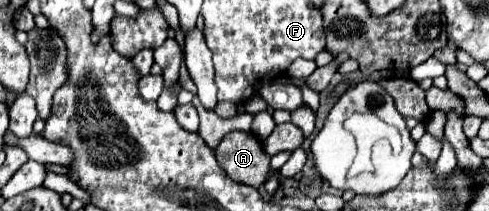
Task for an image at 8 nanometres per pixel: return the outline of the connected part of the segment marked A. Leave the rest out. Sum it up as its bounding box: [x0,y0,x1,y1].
[214,131,270,189]

